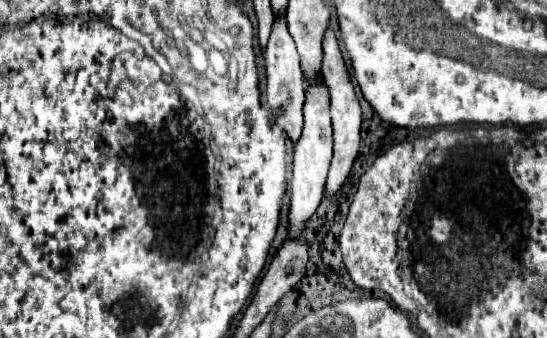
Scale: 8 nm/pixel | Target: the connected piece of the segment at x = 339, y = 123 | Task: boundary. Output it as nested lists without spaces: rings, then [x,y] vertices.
[[[331,28],[327,30],[325,40],[323,40],[323,68],[321,68],[321,74],[323,74],[323,82],[325,82],[325,86],[329,90],[329,98],[331,98],[331,122],[333,122],[333,140],[335,140],[329,178],[327,178],[327,184],[325,184],[325,198],[331,198],[331,196],[337,196],[341,192],[341,188],[343,188],[349,172],[351,172],[351,166],[353,166],[353,162],[357,158],[359,142],[361,142],[361,136],[359,136],[361,134],[359,100],[355,96],[349,72],[345,68],[345,60],[341,56],[337,38],[335,38]]]

